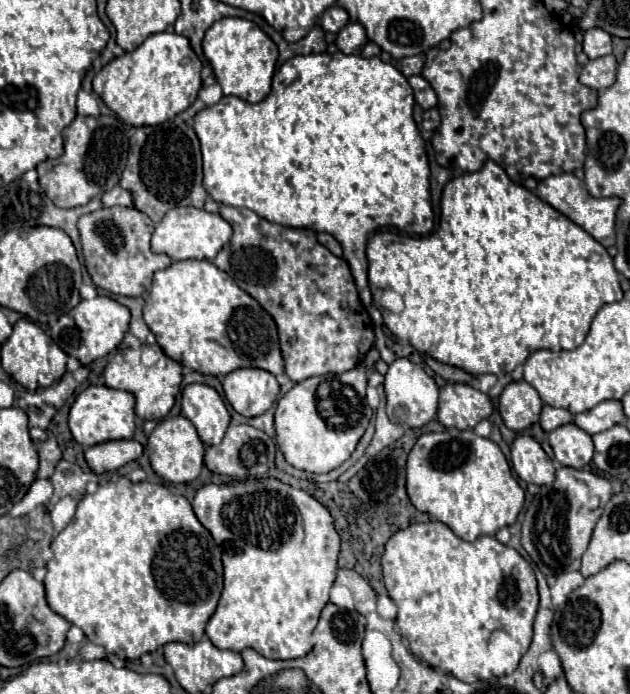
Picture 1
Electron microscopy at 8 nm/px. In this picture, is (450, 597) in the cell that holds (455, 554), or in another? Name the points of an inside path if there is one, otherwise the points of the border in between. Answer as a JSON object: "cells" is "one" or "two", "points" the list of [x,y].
{"cells":"one","points":[[457,566]]}

